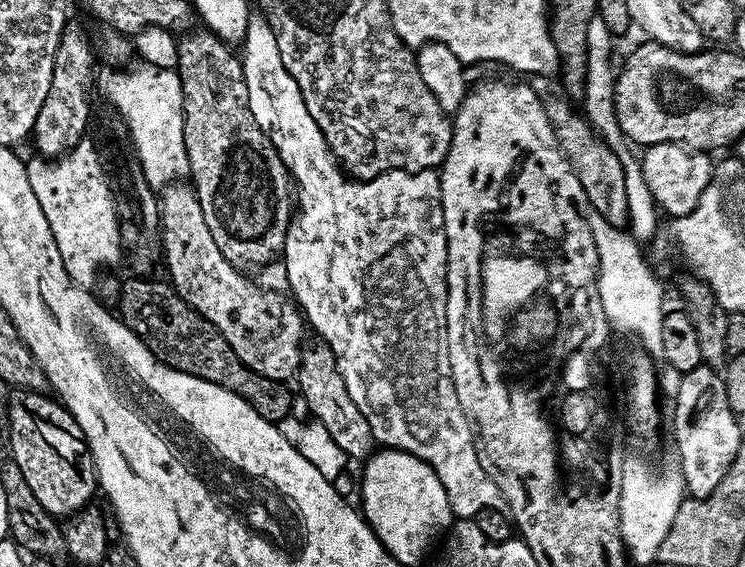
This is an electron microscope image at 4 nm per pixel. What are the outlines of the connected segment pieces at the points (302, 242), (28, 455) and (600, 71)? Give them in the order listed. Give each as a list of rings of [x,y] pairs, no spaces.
[[[253,14],[248,18],[248,25],[246,26],[246,34],[242,41],[242,49],[239,53],[241,64],[244,65],[244,77],[246,78],[246,94],[250,94],[250,114],[254,114],[254,122],[258,122],[258,126],[262,126],[262,130],[267,132],[270,142],[274,146],[274,150],[282,158],[282,162],[288,167],[288,172],[292,175],[294,181],[294,200],[298,205],[298,215],[293,219],[292,225],[288,228],[286,234],[286,242],[284,243],[284,251],[282,253],[282,261],[285,266],[286,274],[288,275],[288,288],[290,289],[290,296],[293,301],[298,305],[301,313],[309,314],[308,312],[320,312],[320,316],[308,316],[306,320],[307,327],[312,328],[321,336],[323,343],[329,350],[332,351],[332,356],[336,360],[338,370],[342,374],[342,382],[346,382],[346,390],[350,390],[350,398],[354,398],[354,406],[358,406],[358,410],[362,410],[362,418],[366,418],[366,422],[370,422],[370,430],[372,431],[373,441],[377,445],[386,448],[397,448],[403,452],[414,454],[418,458],[422,458],[434,470],[434,474],[438,474],[438,482],[442,482],[442,486],[446,486],[446,498],[450,498],[450,506],[452,507],[453,517],[456,518],[475,518],[478,510],[483,508],[504,508],[506,501],[501,493],[499,486],[489,478],[486,470],[482,470],[482,466],[478,462],[478,454],[476,453],[476,443],[472,441],[472,431],[466,422],[466,414],[462,410],[462,406],[458,402],[458,394],[454,390],[454,382],[452,381],[452,367],[450,366],[450,354],[448,353],[448,339],[446,338],[446,298],[448,297],[448,259],[446,258],[446,230],[444,229],[444,211],[440,205],[440,178],[435,171],[421,170],[418,172],[384,172],[380,176],[374,177],[372,180],[357,180],[349,178],[344,169],[336,162],[335,156],[332,151],[328,149],[322,130],[318,130],[318,122],[314,122],[314,118],[310,118],[310,110],[306,110],[306,102],[302,98],[302,90],[298,90],[298,82],[294,82],[294,78],[290,78],[290,70],[286,70],[286,66],[282,66],[282,54],[278,54],[278,38],[274,34],[274,30],[266,22],[263,14]]]
[[[13,391],[8,397],[8,417],[10,460],[22,470],[22,478],[34,490],[34,498],[57,518],[73,516],[81,508],[89,507],[92,495],[98,492],[96,467],[78,422],[59,399],[42,392]]]
[[[595,16],[590,20],[587,27],[587,50],[588,50],[588,70],[587,78],[584,84],[586,98],[584,100],[584,113],[588,120],[593,124],[594,129],[600,133],[607,144],[613,148],[613,151],[619,156],[622,164],[624,177],[626,178],[626,200],[629,212],[631,227],[636,230],[651,230],[656,234],[658,222],[656,221],[656,212],[658,206],[650,194],[649,186],[646,184],[644,172],[640,166],[640,160],[634,158],[633,154],[626,148],[626,138],[617,124],[615,108],[613,106],[613,94],[615,92],[615,73],[610,70],[610,50],[614,43],[611,33],[606,30],[606,24],[600,16]]]

